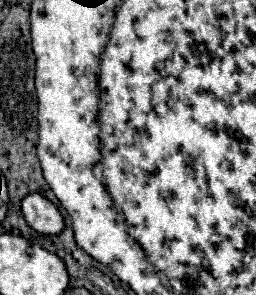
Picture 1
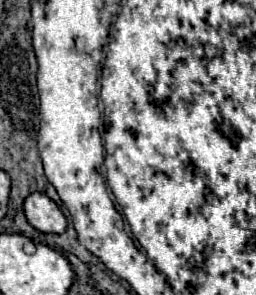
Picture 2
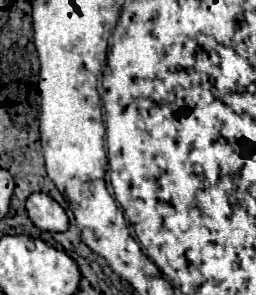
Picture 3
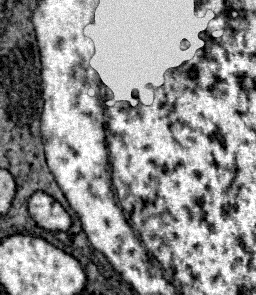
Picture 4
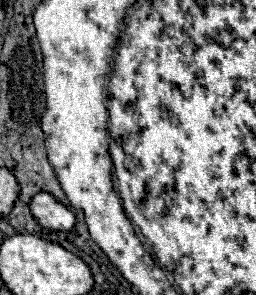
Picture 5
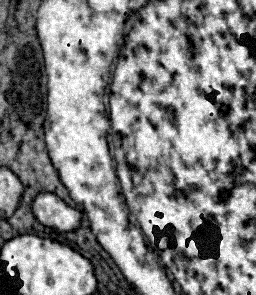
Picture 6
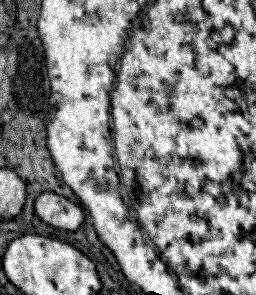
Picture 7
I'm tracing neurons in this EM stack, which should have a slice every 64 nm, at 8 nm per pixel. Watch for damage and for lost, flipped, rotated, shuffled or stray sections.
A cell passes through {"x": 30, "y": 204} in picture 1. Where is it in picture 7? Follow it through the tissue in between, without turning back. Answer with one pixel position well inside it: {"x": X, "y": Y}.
{"x": 54, "y": 209}

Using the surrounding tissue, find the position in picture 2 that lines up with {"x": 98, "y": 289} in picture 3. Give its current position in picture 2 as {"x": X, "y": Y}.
{"x": 98, "y": 289}

